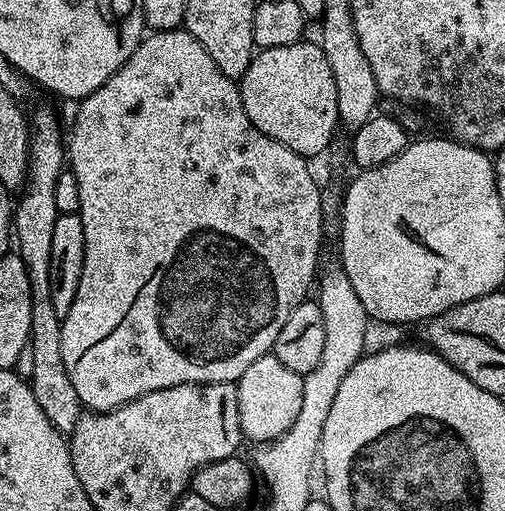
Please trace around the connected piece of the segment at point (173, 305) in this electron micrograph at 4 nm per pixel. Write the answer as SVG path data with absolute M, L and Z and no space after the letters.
M183 27L148 32L139 42L137 51L133 51L131 58L104 85L97 87L97 91L82 98L78 105L79 110L75 113L75 122L71 125L71 137L69 133L65 149L69 154L69 171L77 179L77 192L81 195L78 214L81 219L81 227L85 227L85 263L81 267L81 283L77 283L77 299L73 299L73 307L69 307L69 311L61 319L63 322L61 359L65 359L65 371L69 371L69 383L73 383L73 387L77 391L77 399L83 405L84 410L93 413L108 413L121 408L127 401L133 401L146 393L178 385L212 385L222 381L238 382L239 377L245 375L246 369L252 363L257 363L257 359L268 356L274 350L277 335L281 335L281 327L285 327L285 319L289 319L289 311L293 311L293 307L297 307L305 300L310 294L307 293L310 289L312 292L313 282L316 280L317 270L320 268L319 248L323 245L322 195L324 194L321 192L321 188L313 183L312 176L309 175L306 166L308 158L293 152L292 149L281 143L277 143L277 139L269 139L269 135L265 135L261 131L257 131L257 127L253 127L249 115L245 115L245 107L241 103L238 84L232 78L225 76L221 67L217 67L217 63L213 63L213 55L209 55L209 51L205 51L205 47L201 47L201 43L197 43L197 39L193 39L193 35Z

